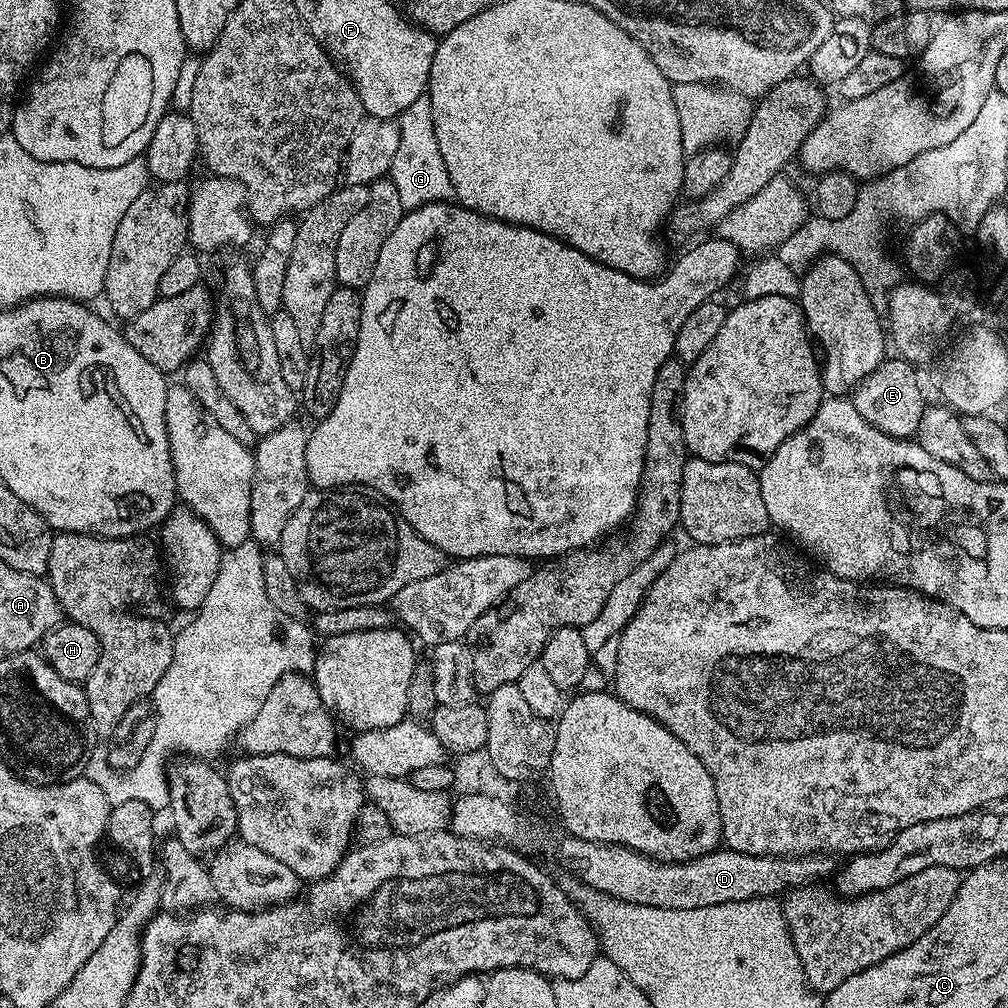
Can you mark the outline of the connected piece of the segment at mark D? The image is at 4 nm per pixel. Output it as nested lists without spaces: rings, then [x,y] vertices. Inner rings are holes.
[[[561,835],[560,860],[569,868],[571,875],[581,880],[586,886],[598,890],[607,896],[613,896],[626,902],[634,902],[638,906],[658,906],[666,910],[698,910],[698,906],[718,906],[722,902],[740,902],[755,896],[775,896],[787,893],[793,888],[805,884],[820,882],[823,876],[831,877],[837,871],[833,857],[828,854],[811,856],[751,856],[736,852],[727,846],[717,847],[715,852],[707,852],[693,860],[669,862],[656,860],[652,856],[644,856],[632,848],[624,848],[621,844],[599,844],[583,840],[577,836]]]

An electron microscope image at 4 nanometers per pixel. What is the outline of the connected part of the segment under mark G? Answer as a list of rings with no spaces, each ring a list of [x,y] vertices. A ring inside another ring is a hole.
[[[427,94],[419,98],[398,117],[398,154],[390,166],[388,176],[398,190],[398,198],[405,210],[421,208],[427,204],[447,204],[454,197],[454,182],[446,174],[446,162],[438,150],[438,138],[434,138],[434,110],[430,110]]]

